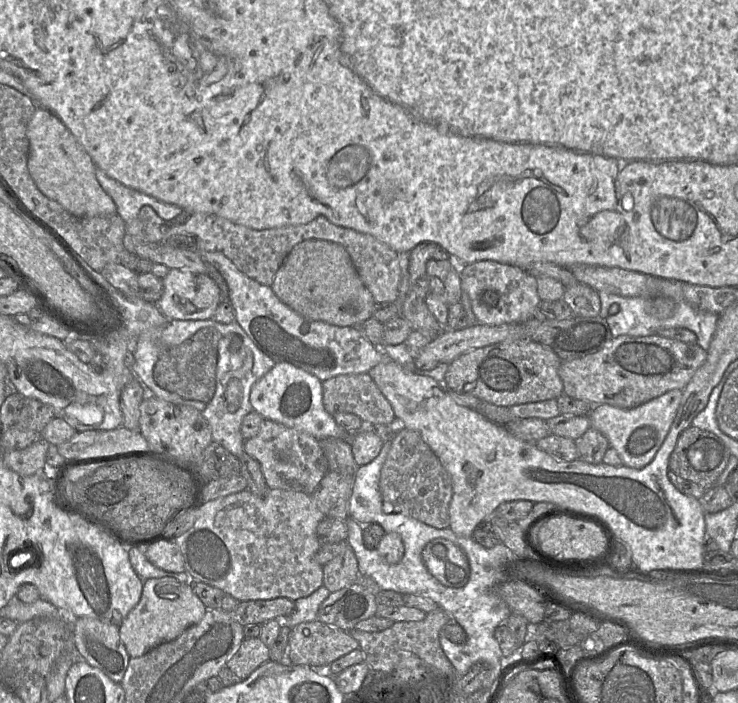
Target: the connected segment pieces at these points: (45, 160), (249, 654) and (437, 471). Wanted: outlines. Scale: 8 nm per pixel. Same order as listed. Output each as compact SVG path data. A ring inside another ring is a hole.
M37 108L28 122L27 137L30 144L28 170L35 184L45 196L59 203L76 217L111 216L117 213L116 204L97 180L96 165L91 157L53 112L45 108Z
M259 637L244 638L226 666L240 679L250 676L259 666L270 660L270 649Z
M403 427L395 434L381 469L379 490L388 511L404 514L437 529L449 527L452 479L418 432Z

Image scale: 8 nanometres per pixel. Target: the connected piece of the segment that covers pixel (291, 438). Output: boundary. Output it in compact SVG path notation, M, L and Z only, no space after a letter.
M265 419L258 434L244 440L243 450L259 463L269 489L294 490L311 495L329 471L329 463L318 439L271 420Z

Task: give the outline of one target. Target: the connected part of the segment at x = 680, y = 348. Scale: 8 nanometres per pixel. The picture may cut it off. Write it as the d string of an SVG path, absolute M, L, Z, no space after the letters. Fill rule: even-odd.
M623 335L613 338L594 354L562 361L559 376L563 382L563 394L568 397L591 405L608 404L631 409L671 390L684 390L706 358L707 351L698 344L686 344L659 335Z

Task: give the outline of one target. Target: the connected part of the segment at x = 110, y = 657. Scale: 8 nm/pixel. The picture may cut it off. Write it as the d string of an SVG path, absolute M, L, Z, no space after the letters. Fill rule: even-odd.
M96 618L72 619L74 643L80 659L121 683L131 657L120 638L119 626Z

